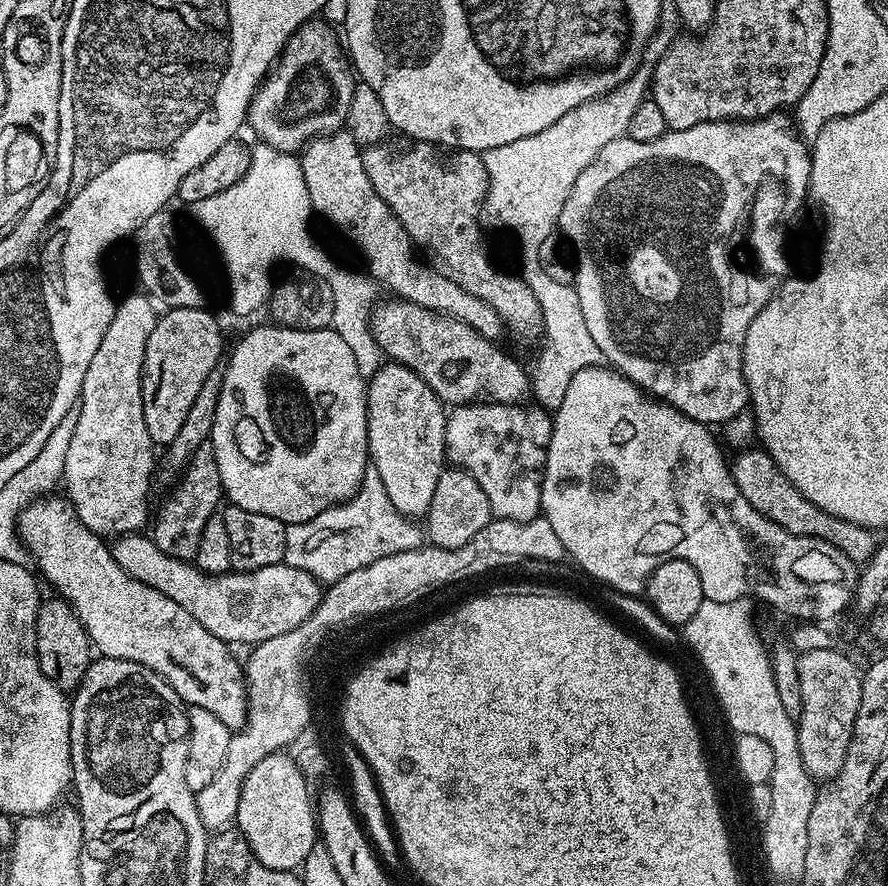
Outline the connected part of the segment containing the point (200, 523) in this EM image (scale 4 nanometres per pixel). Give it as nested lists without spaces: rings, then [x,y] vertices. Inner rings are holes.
[[[205,442],[201,445],[176,481],[178,482],[172,497],[161,506],[157,516],[155,513],[150,537],[160,550],[171,558],[192,562],[198,554],[198,546],[202,542],[202,532],[206,530],[206,522],[210,522],[210,518],[217,515],[224,496],[224,487],[218,474],[218,462],[214,458],[211,443]]]

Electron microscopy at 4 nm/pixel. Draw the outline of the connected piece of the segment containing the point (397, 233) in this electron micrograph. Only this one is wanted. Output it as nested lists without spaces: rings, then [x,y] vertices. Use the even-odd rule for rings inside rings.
[[[341,130],[331,132],[328,136],[317,136],[309,144],[305,144],[299,153],[298,167],[306,182],[313,213],[319,219],[321,216],[322,219],[329,220],[360,251],[367,275],[381,289],[389,288],[396,295],[393,297],[412,300],[431,312],[442,312],[450,318],[458,318],[458,322],[466,322],[466,326],[478,330],[478,334],[482,334],[487,340],[496,342],[500,335],[505,335],[504,323],[494,306],[462,290],[458,282],[446,278],[446,274],[421,259],[402,222],[398,222],[390,206],[386,206],[378,190],[374,190],[374,182],[370,182],[366,174],[362,146],[354,138],[354,134]]]

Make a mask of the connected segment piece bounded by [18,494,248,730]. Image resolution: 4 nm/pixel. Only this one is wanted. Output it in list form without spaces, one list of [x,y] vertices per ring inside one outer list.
[[[56,495],[41,496],[24,507],[18,525],[20,543],[34,564],[36,560],[40,567],[39,575],[44,575],[60,591],[57,593],[72,607],[74,614],[78,614],[93,649],[101,657],[138,662],[154,670],[179,694],[185,705],[210,710],[210,714],[214,714],[214,718],[222,721],[227,728],[243,728],[248,713],[248,689],[244,686],[241,661],[232,657],[233,649],[210,634],[197,618],[178,606],[173,599],[127,573],[115,561],[105,541],[82,526],[67,499],[63,495]]]

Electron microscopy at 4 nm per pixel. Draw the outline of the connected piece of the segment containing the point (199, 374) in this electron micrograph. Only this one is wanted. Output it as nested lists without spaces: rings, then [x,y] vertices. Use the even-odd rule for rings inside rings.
[[[207,307],[169,308],[157,319],[154,334],[150,334],[150,342],[146,342],[142,410],[153,445],[167,446],[174,442],[202,382],[225,355],[226,344],[224,348],[220,324],[208,311]]]

